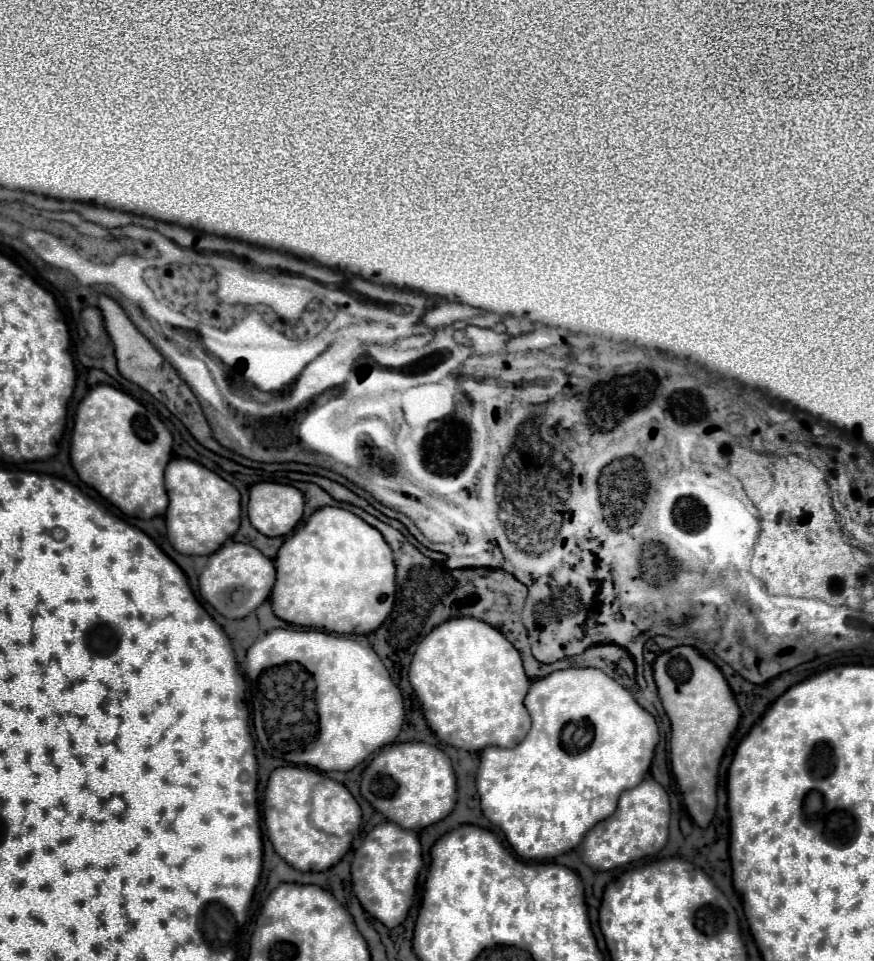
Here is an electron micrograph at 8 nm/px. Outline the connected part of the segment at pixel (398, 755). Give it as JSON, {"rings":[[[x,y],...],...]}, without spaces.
{"rings":[[[402,742],[384,746],[378,752],[364,770],[360,792],[390,822],[406,830],[422,830],[452,812],[456,804],[456,776],[450,758],[440,748],[424,742]]]}

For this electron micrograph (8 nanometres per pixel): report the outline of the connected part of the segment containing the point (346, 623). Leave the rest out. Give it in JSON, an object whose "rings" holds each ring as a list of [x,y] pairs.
{"rings":[[[324,506],[316,510],[308,522],[282,544],[274,562],[276,584],[270,600],[274,614],[284,622],[336,634],[368,634],[380,628],[394,606],[396,568],[388,542],[376,528],[344,508]]]}

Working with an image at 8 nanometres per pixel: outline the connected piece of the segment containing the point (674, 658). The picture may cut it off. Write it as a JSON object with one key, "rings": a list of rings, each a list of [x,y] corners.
{"rings":[[[678,646],[660,654],[654,662],[654,680],[662,706],[672,724],[670,762],[676,784],[694,824],[708,828],[716,812],[718,766],[732,732],[740,722],[740,708],[718,666],[700,656],[692,646]]]}

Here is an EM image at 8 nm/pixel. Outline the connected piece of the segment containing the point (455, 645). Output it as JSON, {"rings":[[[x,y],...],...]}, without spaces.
{"rings":[[[462,616],[436,626],[418,644],[408,670],[408,678],[424,708],[426,722],[444,744],[470,752],[480,752],[488,746],[512,748],[522,742],[530,730],[530,714],[524,706],[530,678],[522,668],[522,658],[502,632],[482,620]]]}

